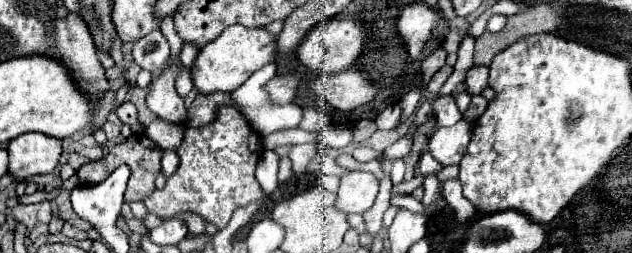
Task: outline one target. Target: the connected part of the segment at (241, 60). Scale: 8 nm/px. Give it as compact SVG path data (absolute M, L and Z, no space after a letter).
M232 25L232 27L226 27L226 31L222 31L222 35L218 39L214 39L212 43L202 47L190 75L194 79L194 87L200 93L214 93L214 91L232 93L254 71L268 65L276 57L276 53L278 53L278 41L264 27L250 29L246 25Z

